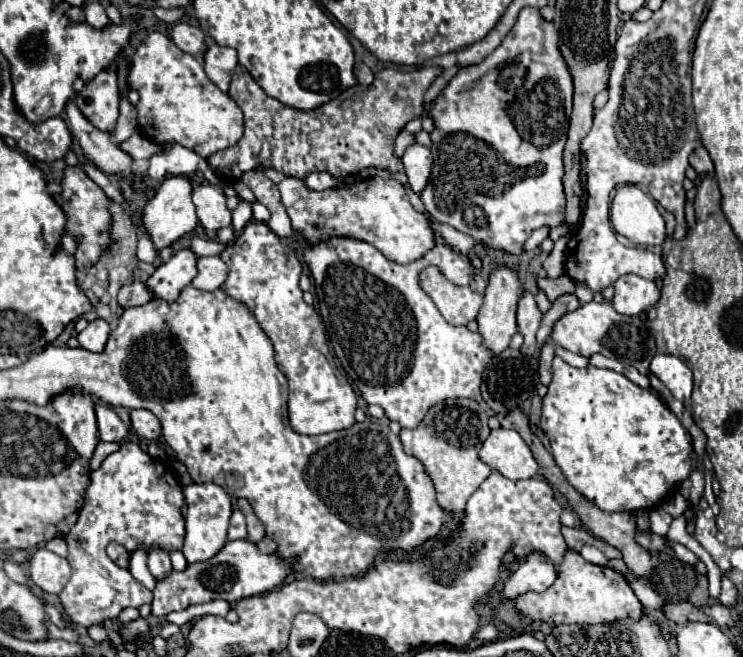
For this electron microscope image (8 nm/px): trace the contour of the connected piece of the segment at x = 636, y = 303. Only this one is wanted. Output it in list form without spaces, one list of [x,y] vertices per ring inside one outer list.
[[[636,274],[620,276],[614,284],[614,308],[626,316],[638,316],[640,312],[652,308],[660,298],[660,288],[656,282],[646,280]]]

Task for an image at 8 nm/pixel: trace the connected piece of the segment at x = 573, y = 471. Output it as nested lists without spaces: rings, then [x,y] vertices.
[[[562,358],[552,362],[552,382],[542,399],[540,428],[550,438],[552,456],[566,480],[592,504],[606,512],[636,512],[660,504],[668,492],[680,486],[692,472],[690,468],[690,436],[680,420],[664,406],[664,402],[646,388],[636,386],[626,376],[608,368],[574,368]]]

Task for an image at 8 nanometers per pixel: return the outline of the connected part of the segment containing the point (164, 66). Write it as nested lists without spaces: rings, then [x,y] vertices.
[[[150,32],[136,48],[126,74],[128,88],[140,94],[138,130],[158,144],[180,144],[202,158],[234,146],[244,134],[244,114],[240,106],[222,92],[204,72],[202,60],[182,52],[166,34]]]

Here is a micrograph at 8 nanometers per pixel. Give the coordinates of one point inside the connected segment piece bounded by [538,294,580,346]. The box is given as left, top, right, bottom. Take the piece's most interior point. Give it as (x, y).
(567, 302)

